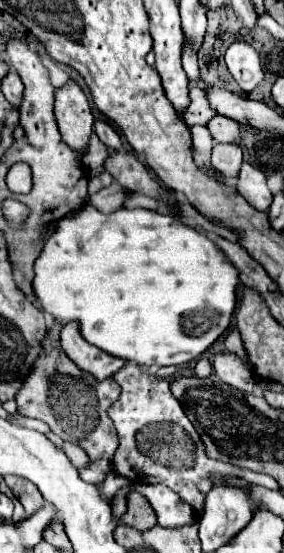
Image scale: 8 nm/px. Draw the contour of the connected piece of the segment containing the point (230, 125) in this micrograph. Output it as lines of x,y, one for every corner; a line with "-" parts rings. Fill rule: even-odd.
216,114
208,122
208,130
216,142
236,144
240,140
240,124
236,124
236,120
228,120
226,116
220,116
220,114

